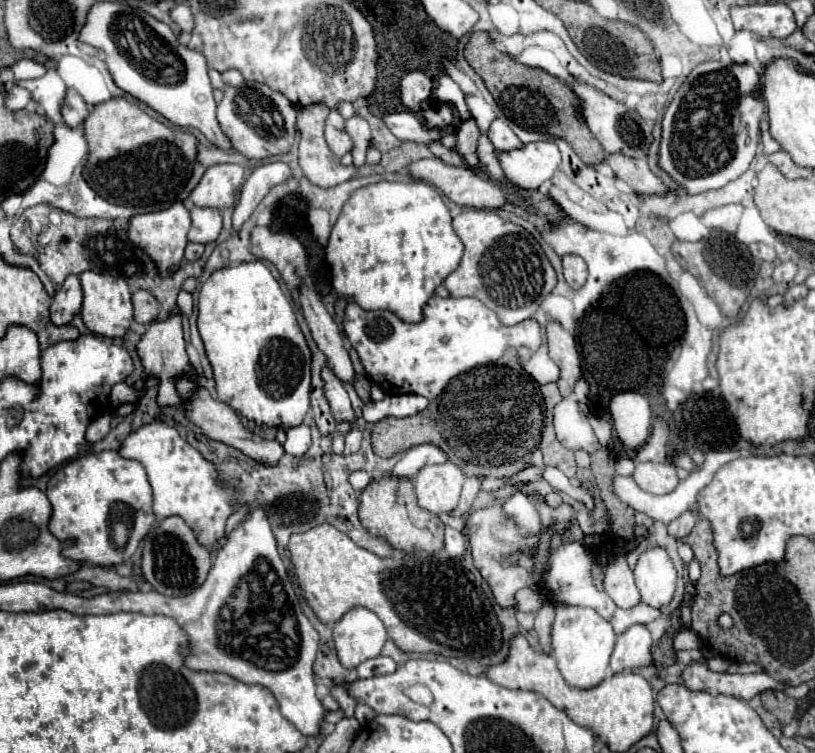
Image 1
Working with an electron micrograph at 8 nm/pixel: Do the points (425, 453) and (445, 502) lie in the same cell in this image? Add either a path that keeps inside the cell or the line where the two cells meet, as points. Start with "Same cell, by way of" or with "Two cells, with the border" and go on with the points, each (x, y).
Two cells, with the border (412, 481), (415, 478), (415, 475), (418, 475), (418, 472), (422, 470), (423, 467), (429, 465), (443, 464), (444, 462), (449, 461)

